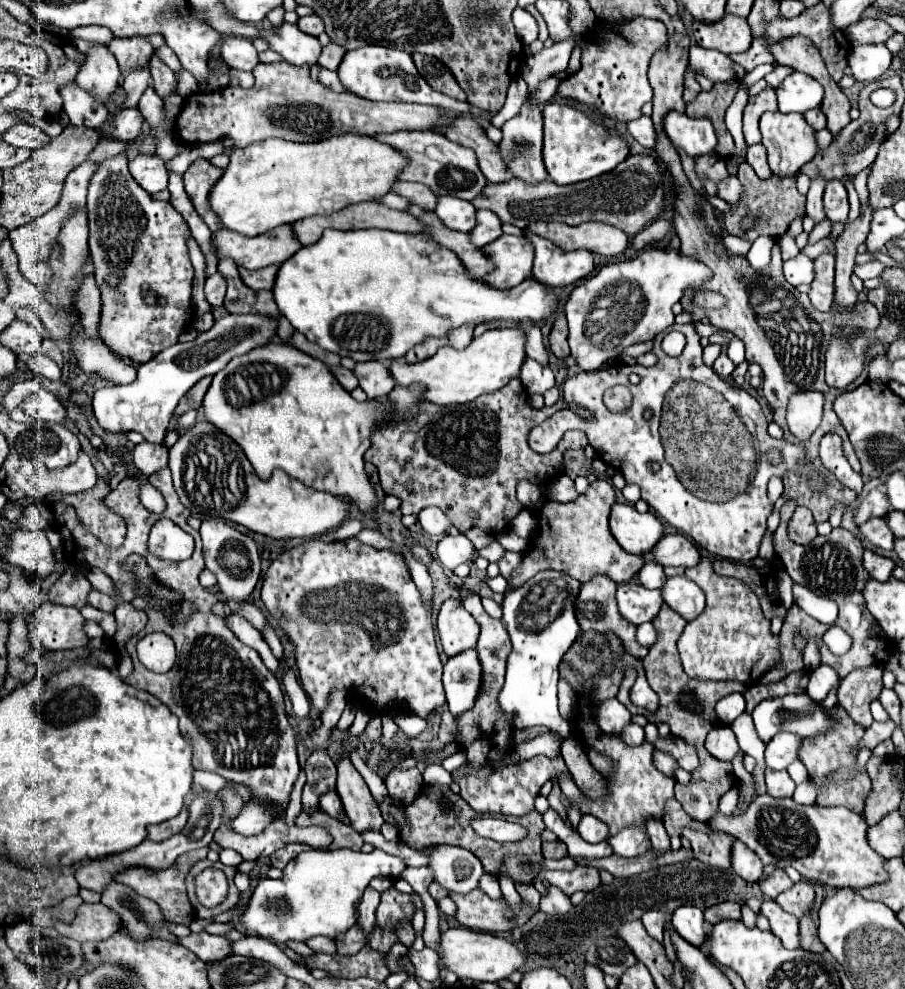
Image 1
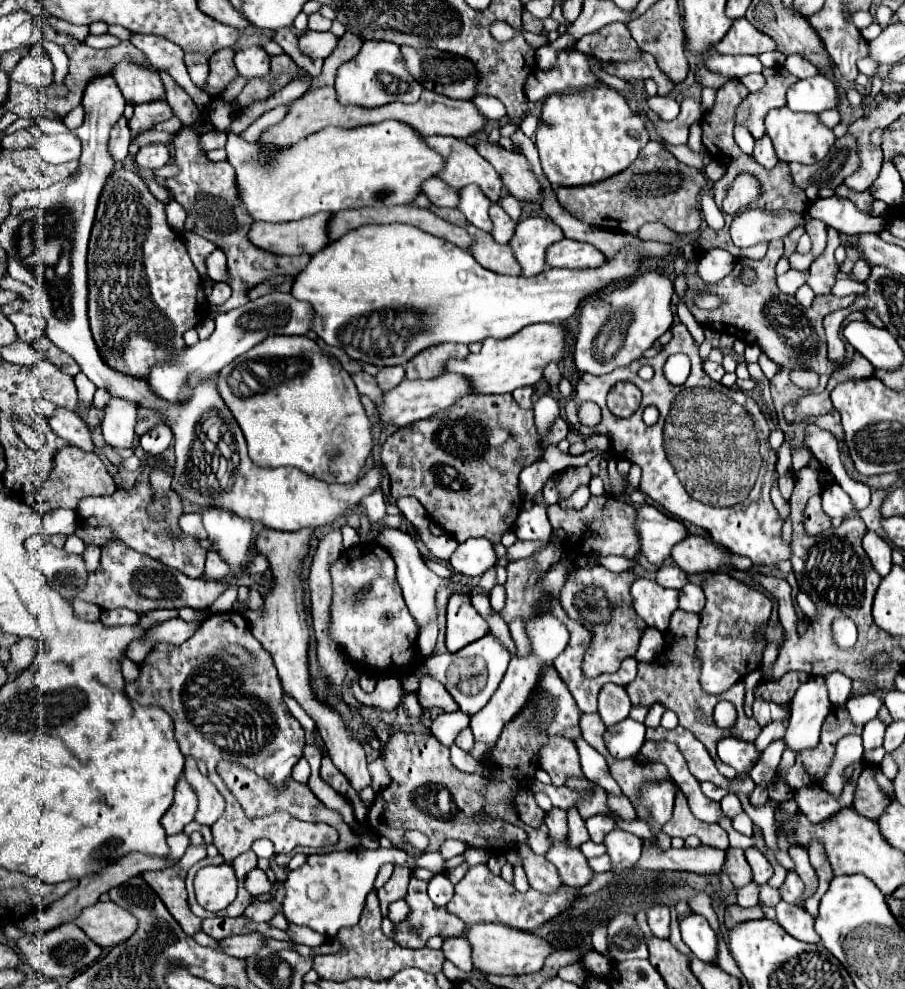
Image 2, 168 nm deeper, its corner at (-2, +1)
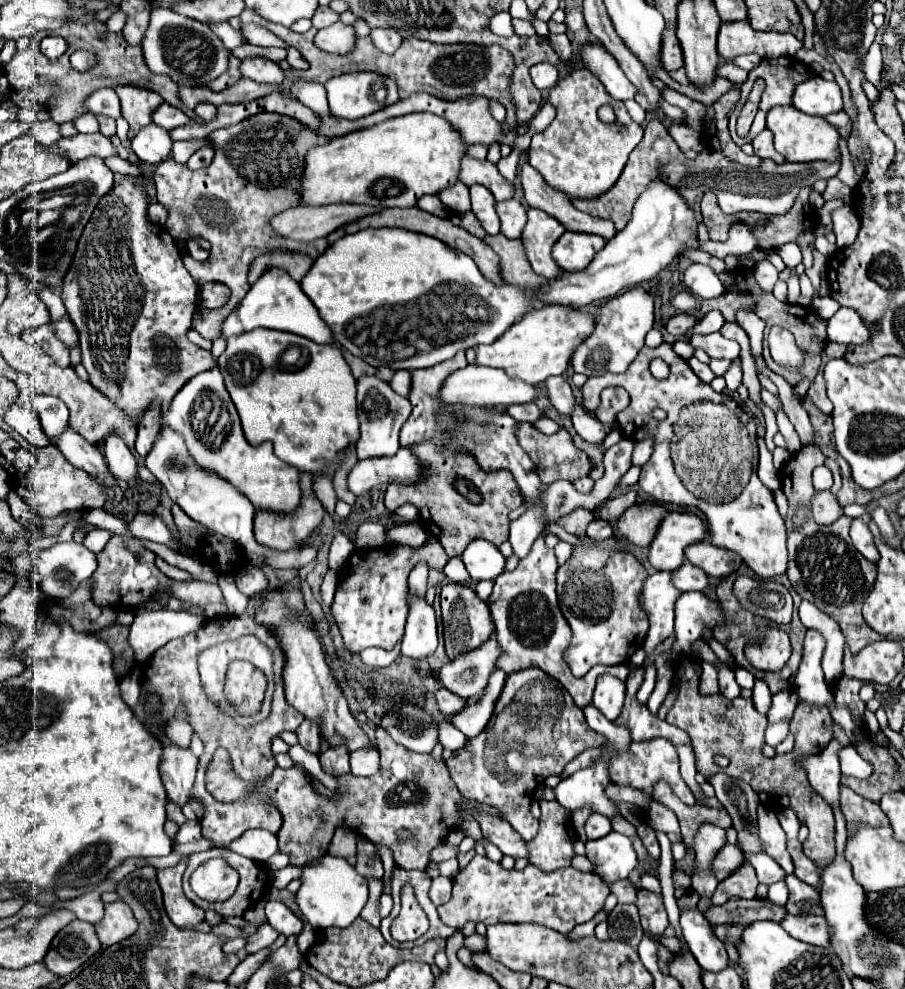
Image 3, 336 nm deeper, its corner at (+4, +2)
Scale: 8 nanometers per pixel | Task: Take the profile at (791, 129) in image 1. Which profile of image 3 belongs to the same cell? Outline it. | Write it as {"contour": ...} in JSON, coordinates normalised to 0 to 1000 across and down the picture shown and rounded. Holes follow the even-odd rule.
{"contour":[[[855,108],[849,114],[849,130],[855,134],[855,149],[871,163],[924,163],[928,157],[928,134],[910,118],[891,116],[877,108]]]}

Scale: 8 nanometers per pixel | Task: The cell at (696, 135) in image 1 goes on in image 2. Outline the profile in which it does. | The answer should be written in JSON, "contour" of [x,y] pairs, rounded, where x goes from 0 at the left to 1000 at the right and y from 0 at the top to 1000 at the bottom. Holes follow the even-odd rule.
{"contour":[[[740,97],[716,99],[716,107],[720,109],[720,113],[725,113],[736,123],[747,121],[747,117],[749,117],[749,103],[745,99],[740,99]]]}

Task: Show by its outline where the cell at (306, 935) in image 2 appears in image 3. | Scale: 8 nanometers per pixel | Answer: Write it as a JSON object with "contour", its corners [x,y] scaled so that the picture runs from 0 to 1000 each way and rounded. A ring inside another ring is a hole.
{"contour":[[[296,911],[294,913],[294,927],[296,933],[312,945],[331,945],[334,931],[329,925],[325,925],[312,911]]]}

